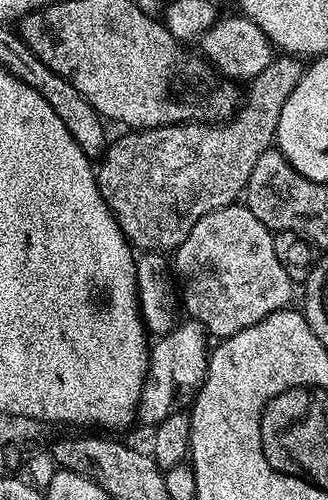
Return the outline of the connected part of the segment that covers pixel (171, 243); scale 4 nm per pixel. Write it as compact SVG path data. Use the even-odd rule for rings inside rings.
M274 56L270 65L263 67L263 71L248 82L249 94L246 97L244 94L243 104L227 123L186 123L125 131L118 141L110 140L106 144L95 169L97 186L130 246L141 251L175 251L201 216L227 208L244 194L247 179L251 179L251 170L255 168L255 159L274 144L283 103L287 95L295 91L303 72L300 63L296 56Z

